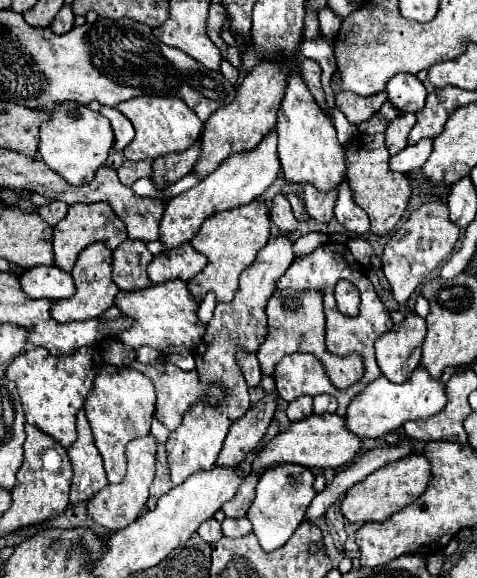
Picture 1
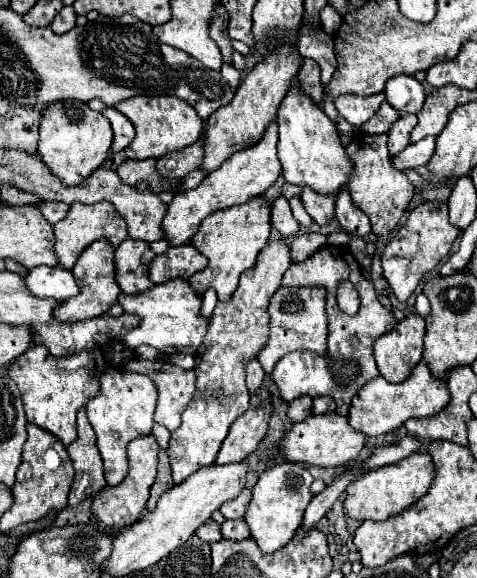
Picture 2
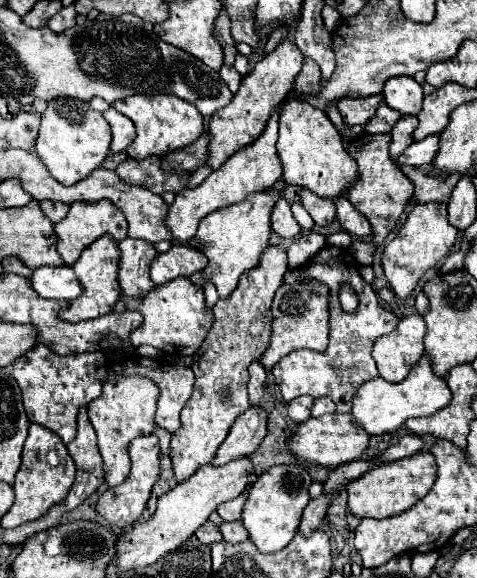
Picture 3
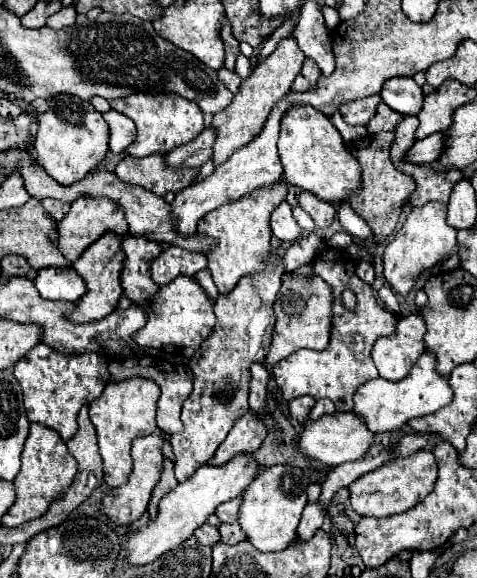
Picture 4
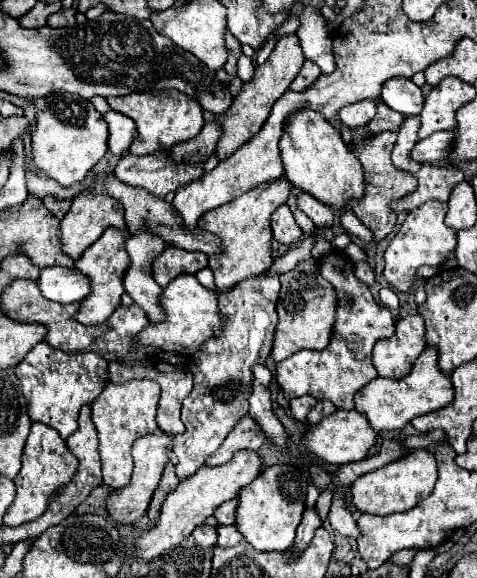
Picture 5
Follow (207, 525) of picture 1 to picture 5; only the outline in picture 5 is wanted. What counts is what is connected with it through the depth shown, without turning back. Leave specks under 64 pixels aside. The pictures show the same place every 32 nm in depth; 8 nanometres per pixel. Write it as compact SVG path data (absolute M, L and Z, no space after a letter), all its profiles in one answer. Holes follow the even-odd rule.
M206 524L198 526L198 528L192 532L192 536L194 536L196 544L200 544L200 546L204 546L204 548L206 548L206 546L216 546L216 540L218 540L216 528L206 526Z

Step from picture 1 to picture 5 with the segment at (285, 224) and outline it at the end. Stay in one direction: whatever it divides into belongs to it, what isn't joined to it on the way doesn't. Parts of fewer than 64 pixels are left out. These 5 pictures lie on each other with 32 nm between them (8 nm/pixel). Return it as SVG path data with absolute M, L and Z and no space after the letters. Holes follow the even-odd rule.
M282 204L280 208L276 208L276 212L272 214L272 232L274 232L274 238L280 242L280 244L294 244L300 240L302 236L302 230L300 226L296 224L288 204Z

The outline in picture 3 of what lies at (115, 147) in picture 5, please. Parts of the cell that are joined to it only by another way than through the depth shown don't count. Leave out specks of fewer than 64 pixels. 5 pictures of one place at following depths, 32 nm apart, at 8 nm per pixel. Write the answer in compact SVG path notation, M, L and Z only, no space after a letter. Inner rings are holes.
M108 108L104 112L104 118L108 120L110 128L112 128L112 146L110 150L112 152L122 152L126 150L126 146L134 140L136 132L134 132L134 124L130 118L126 118L124 114L116 112L114 108Z

